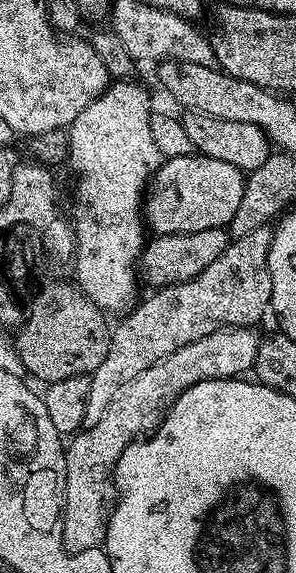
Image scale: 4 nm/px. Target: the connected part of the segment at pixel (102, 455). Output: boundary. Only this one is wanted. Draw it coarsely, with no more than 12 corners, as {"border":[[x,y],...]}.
{"border":[[252,327],[219,329],[130,379],[66,445],[64,546],[103,546],[122,451],[192,385],[243,378]]}

